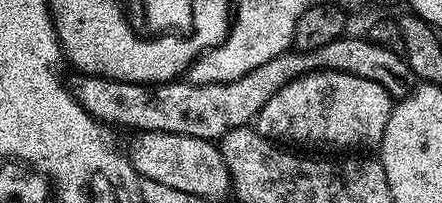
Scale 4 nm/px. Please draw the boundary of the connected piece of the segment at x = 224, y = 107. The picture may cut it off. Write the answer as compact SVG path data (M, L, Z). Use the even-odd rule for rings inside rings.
M344 36L325 44L325 48L288 49L281 56L269 60L269 64L261 64L261 68L253 68L253 72L241 76L241 80L232 82L200 86L194 80L144 84L98 78L93 73L78 73L75 79L70 79L69 85L71 94L81 104L81 108L85 108L89 116L93 116L108 127L124 126L127 132L140 130L175 132L181 136L219 140L230 130L254 123L261 108L265 108L267 101L277 92L281 92L285 84L311 74L315 70L336 70L361 76L365 80L373 80L381 84L381 88L385 88L385 92L393 100L407 97L413 89L413 82L409 77L407 63L402 53L386 50L367 36L363 38Z

